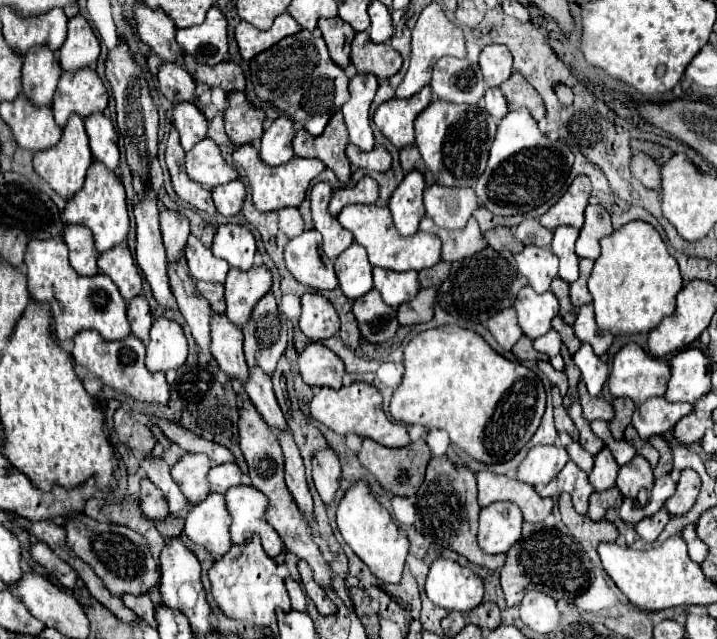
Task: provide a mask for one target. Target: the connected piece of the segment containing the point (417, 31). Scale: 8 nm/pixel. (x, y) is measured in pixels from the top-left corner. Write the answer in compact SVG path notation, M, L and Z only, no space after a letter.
M431 3L429 7L423 9L423 13L419 15L417 25L413 29L413 39L411 39L411 65L409 65L409 71L407 71L405 79L403 79L403 83L397 89L397 99L409 99L417 91L421 91L425 85L429 85L433 65L441 57L445 57L445 55L453 55L457 59L463 59L467 55L465 41L463 41L463 33L461 33L461 29L455 23L451 23L445 17L441 5Z

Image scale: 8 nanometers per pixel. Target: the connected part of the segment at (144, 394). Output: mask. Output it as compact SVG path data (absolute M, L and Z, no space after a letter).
M83 331L77 333L73 339L75 347L73 347L73 359L87 367L89 373L93 373L103 385L121 391L125 395L129 395L133 401L139 403L161 403L167 405L169 401L169 385L165 381L163 373L149 373L145 367L145 345L129 335L127 339L121 341L103 341L103 337L99 337L99 333L95 331Z

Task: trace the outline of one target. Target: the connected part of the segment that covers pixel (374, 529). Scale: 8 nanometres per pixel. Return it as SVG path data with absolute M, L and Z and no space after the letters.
M365 481L353 485L337 507L337 527L345 539L345 543L355 551L355 555L371 569L373 575L387 583L399 583L404 571L409 539L407 535L393 523L391 515L385 507L381 507L375 497L369 493Z

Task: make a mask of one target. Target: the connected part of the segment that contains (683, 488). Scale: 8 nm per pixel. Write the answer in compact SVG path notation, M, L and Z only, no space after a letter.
M685 469L681 473L679 483L677 483L675 495L665 503L665 509L669 511L669 515L671 517L685 515L695 505L695 499L699 495L699 487L701 487L699 475L693 469Z

